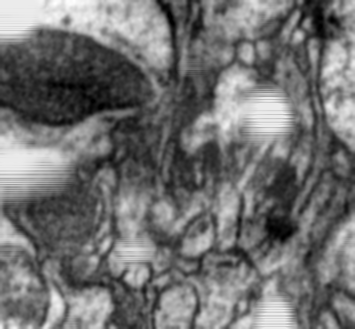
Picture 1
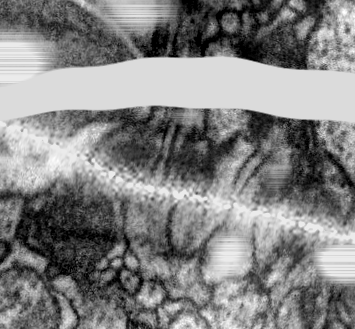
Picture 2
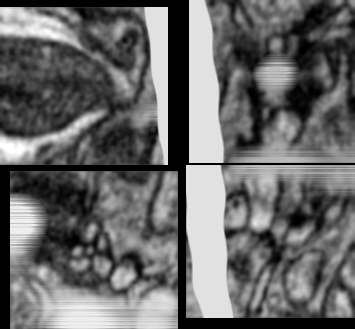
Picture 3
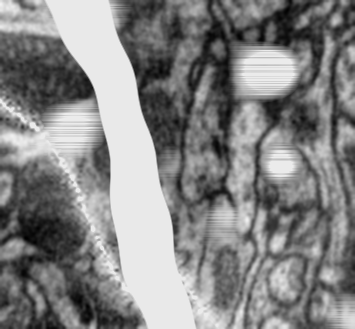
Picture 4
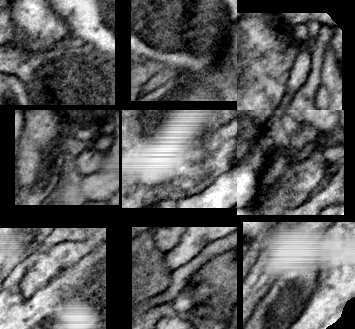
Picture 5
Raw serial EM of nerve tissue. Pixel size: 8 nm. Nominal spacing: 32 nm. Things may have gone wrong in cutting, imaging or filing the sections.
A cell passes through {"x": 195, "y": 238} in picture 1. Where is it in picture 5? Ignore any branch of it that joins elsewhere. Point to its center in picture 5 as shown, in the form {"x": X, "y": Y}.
{"x": 168, "y": 237}

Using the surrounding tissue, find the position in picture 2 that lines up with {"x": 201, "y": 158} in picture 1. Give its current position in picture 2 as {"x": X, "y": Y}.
{"x": 191, "y": 174}

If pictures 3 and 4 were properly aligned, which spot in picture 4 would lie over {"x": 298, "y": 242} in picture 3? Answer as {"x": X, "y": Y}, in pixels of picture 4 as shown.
{"x": 277, "y": 245}

